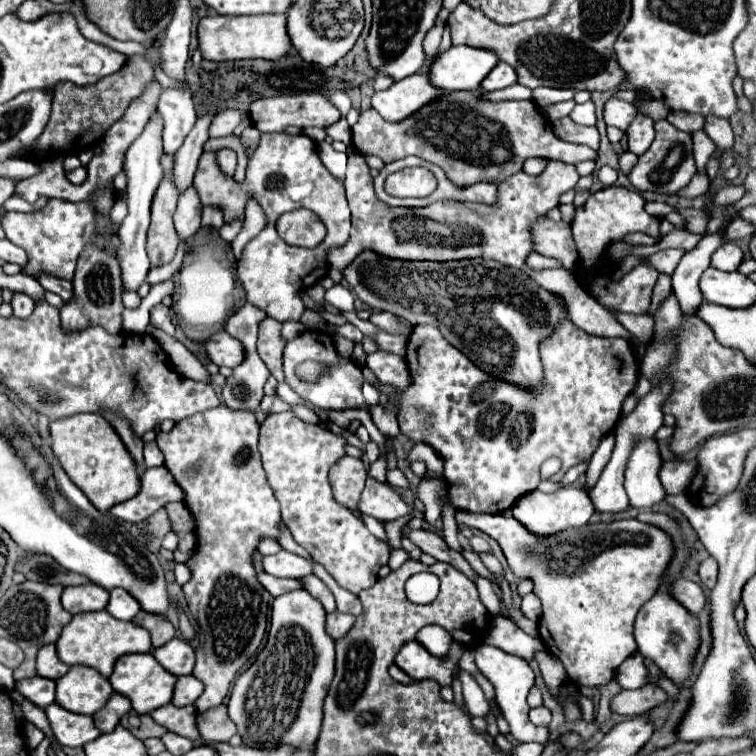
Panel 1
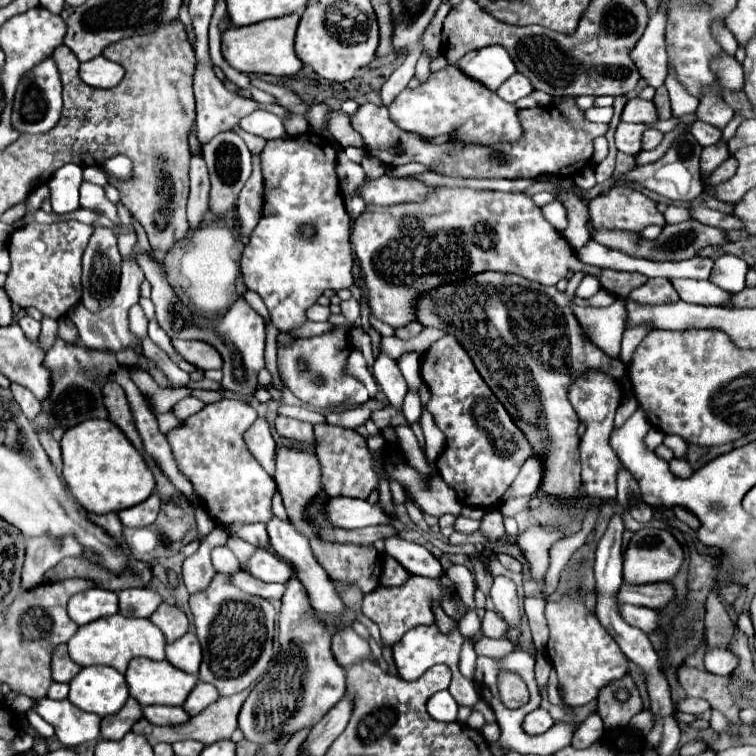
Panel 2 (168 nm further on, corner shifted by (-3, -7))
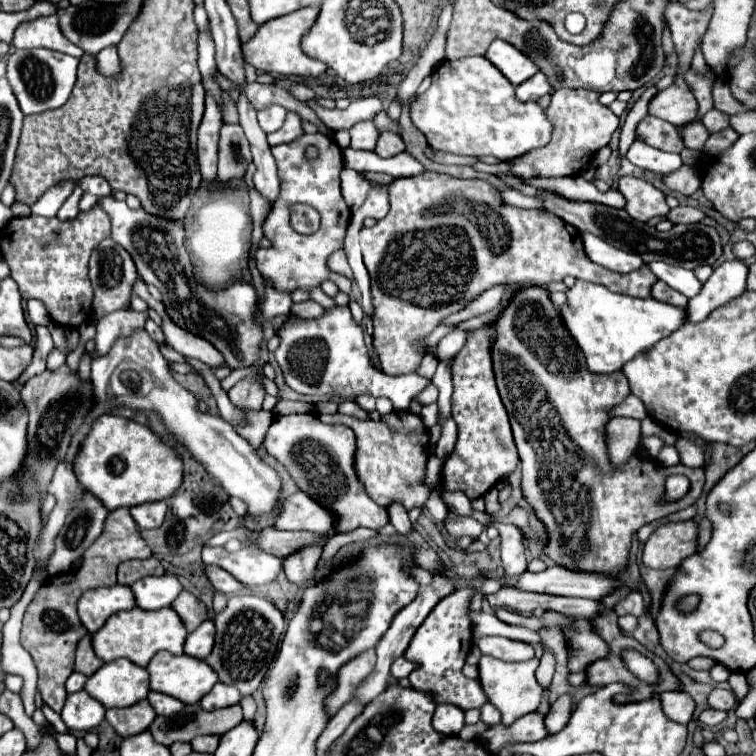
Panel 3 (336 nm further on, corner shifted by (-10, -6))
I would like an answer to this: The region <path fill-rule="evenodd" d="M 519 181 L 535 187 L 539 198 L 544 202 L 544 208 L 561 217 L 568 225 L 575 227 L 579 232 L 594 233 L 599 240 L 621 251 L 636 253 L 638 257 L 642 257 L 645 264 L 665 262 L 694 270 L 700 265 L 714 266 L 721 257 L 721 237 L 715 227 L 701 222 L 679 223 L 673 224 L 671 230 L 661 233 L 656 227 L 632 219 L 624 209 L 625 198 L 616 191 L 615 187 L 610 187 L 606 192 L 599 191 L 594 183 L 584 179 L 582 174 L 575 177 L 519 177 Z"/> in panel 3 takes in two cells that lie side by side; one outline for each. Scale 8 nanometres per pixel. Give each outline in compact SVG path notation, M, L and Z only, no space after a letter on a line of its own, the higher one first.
M582 174L575 177L519 177L519 181L535 187L538 192L553 193L575 203L597 203L616 209L623 209L626 204L625 198L616 191L615 187L610 187L606 192L599 191L594 183L584 179Z
M538 192L538 196L543 200L547 211L561 217L579 232L594 233L599 240L605 241L612 247L626 251L626 253L636 253L638 257L642 257L645 264L665 262L694 270L700 265L714 266L722 254L718 230L705 223L673 224L671 230L661 233L656 227L632 219L624 208L616 209L597 203L575 203L549 192Z

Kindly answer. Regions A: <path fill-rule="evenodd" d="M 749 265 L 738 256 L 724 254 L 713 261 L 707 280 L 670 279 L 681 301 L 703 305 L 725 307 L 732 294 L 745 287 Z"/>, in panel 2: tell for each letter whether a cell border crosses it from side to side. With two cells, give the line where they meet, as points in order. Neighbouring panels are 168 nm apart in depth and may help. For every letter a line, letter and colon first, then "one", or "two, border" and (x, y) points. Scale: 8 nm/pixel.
A: two, border (707, 279), (719, 287), (731, 294)

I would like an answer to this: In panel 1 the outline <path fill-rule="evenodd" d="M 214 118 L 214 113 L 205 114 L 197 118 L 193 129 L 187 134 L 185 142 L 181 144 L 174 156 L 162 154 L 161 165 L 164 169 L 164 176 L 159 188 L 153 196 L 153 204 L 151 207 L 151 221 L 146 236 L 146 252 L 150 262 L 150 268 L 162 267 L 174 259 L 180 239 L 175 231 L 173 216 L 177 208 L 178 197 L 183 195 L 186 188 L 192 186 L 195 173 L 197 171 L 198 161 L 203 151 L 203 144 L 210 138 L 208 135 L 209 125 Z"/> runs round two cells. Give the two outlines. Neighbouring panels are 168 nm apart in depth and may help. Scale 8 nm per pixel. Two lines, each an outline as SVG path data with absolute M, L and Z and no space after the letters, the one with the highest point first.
M214 113L205 114L197 118L193 129L187 134L185 142L174 155L174 163L171 170L171 179L178 195L183 195L186 188L192 186L198 161L203 151L203 144L210 138L208 135L209 125L214 118Z
M162 154L164 176L153 196L151 221L146 236L146 252L150 268L162 267L174 259L180 239L175 231L173 216L177 208L178 191L170 177L174 156Z

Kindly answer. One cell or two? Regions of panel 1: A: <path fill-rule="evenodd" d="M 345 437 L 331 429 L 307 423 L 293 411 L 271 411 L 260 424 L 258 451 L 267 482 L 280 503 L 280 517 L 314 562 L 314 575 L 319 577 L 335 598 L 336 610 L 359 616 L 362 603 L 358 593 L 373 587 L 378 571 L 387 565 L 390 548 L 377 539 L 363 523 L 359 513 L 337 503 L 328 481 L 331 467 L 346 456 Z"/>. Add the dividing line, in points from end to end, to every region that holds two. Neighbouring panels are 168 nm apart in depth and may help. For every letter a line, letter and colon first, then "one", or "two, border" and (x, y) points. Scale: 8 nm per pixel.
A: two, border (314, 562), (318, 562), (339, 585), (357, 595)

